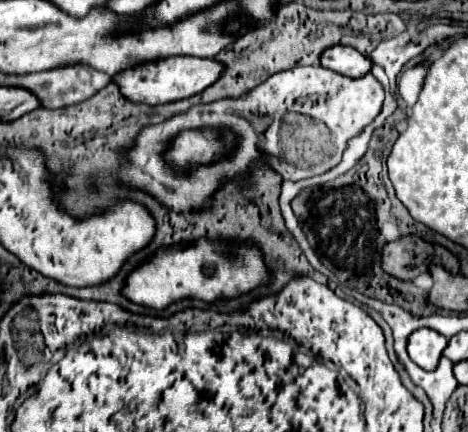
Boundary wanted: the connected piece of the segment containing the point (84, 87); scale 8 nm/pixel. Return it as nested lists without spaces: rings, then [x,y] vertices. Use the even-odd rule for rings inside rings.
[[[70,65],[70,67],[52,69],[52,71],[22,75],[22,77],[18,77],[18,83],[20,83],[20,87],[30,89],[30,93],[34,93],[38,97],[40,107],[62,109],[66,105],[74,105],[74,103],[80,103],[80,101],[92,97],[96,91],[100,91],[104,85],[110,83],[110,75],[98,73],[96,69],[90,69],[88,65]]]

